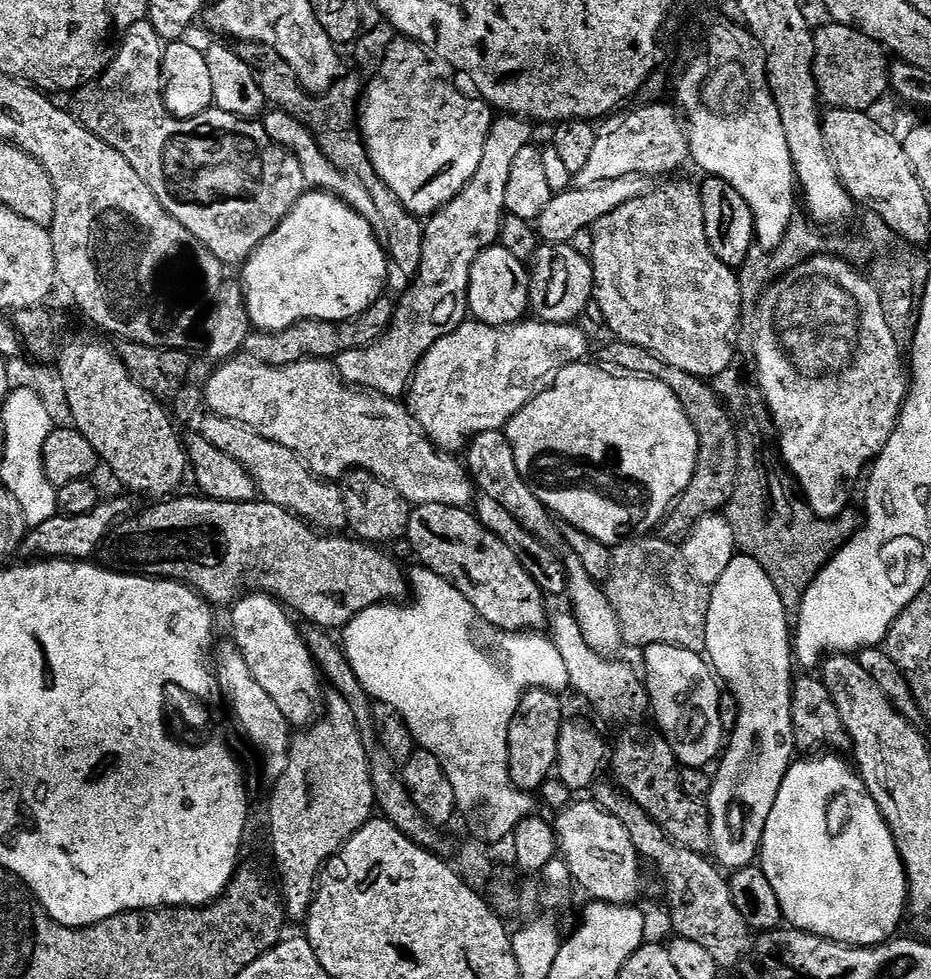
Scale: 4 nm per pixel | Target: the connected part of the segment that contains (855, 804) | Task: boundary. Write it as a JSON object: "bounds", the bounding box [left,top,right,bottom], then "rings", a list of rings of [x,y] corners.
{"bounds":[758,754,909,948],"rings":[[[812,754],[807,758],[800,758],[788,767],[786,778],[782,778],[782,786],[778,790],[778,798],[774,798],[774,810],[770,810],[770,818],[766,818],[766,830],[762,834],[762,842],[760,843],[760,855],[758,857],[758,867],[764,872],[766,878],[770,880],[774,893],[778,896],[778,902],[781,903],[781,912],[783,919],[787,921],[793,928],[798,928],[802,932],[813,932],[815,936],[825,936],[831,940],[837,940],[843,944],[853,944],[855,948],[872,948],[875,944],[887,944],[889,940],[897,935],[896,932],[900,928],[900,923],[904,920],[904,908],[909,907],[908,902],[908,872],[904,868],[904,859],[900,857],[900,848],[894,842],[894,834],[890,830],[890,826],[886,822],[886,818],[882,818],[882,810],[878,810],[878,802],[874,802],[874,798],[870,798],[870,790],[866,790],[864,780],[860,777],[859,771],[851,763],[848,764],[843,760],[840,754]]]}

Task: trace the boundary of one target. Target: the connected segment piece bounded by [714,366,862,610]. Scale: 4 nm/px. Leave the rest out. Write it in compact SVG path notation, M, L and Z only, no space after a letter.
M733 366L722 370L714 378L716 395L721 397L734 421L738 450L738 478L734 486L734 494L730 498L726 509L726 515L730 526L734 530L737 549L743 555L754 558L761 564L763 570L770 576L781 595L782 602L788 610L799 609L802 598L814 582L819 572L832 561L832 555L848 541L848 539L860 529L862 512L849 506L842 514L838 514L832 520L823 520L808 505L799 487L790 482L784 471L781 461L778 459L778 433L775 424L772 423L772 415L764 404L764 395L759 387L751 379L748 380Z

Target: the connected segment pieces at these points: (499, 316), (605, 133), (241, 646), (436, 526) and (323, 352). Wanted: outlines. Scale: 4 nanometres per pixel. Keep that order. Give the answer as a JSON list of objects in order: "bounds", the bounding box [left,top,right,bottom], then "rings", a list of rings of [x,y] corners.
[{"bounds":[468,246,531,326],"rings":[[[501,246],[487,248],[478,254],[470,270],[468,287],[468,310],[475,319],[490,326],[517,324],[529,315],[531,299],[530,272],[524,262]]]},{"bounds":[574,104,690,187],"rings":[[[648,104],[625,116],[609,115],[601,123],[605,124],[599,125],[594,150],[586,166],[574,175],[575,187],[594,187],[605,180],[625,177],[626,174],[658,178],[662,172],[672,172],[684,163],[687,165],[690,160],[688,134],[677,109],[672,108],[664,104]]]},{"bounds":[230,590,322,725],"rings":[[[252,590],[241,595],[231,605],[230,611],[231,643],[235,644],[242,654],[246,666],[250,666],[250,672],[254,674],[262,690],[266,690],[266,694],[274,698],[274,703],[278,705],[278,710],[282,710],[289,725],[311,724],[322,704],[322,676],[316,661],[312,659],[312,652],[308,649],[308,641],[302,632],[300,636],[299,630],[296,629],[297,621],[290,615],[289,609],[276,597]]]},{"bounds":[407,504,550,630],"rings":[[[418,504],[413,507],[408,523],[407,543],[412,543],[416,556],[423,567],[448,580],[476,609],[482,621],[504,630],[540,630],[549,623],[550,611],[544,605],[546,594],[536,585],[534,578],[522,566],[520,557],[502,538],[491,532],[468,508],[455,508],[445,504]]]},{"bounds":[245,294,396,368],"rings":[[[388,294],[380,296],[366,311],[349,320],[303,320],[280,332],[251,333],[246,341],[245,349],[250,350],[249,353],[261,360],[263,364],[281,368],[309,358],[331,361],[346,350],[369,348],[374,341],[383,338],[392,326],[396,304],[390,296]]]}]

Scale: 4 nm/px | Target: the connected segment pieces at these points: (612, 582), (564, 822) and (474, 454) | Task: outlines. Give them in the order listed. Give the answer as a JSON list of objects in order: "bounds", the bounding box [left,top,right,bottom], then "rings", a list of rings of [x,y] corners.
[{"bounds":[606,534,709,653],"rings":[[[659,534],[635,535],[621,540],[612,548],[612,569],[606,581],[606,591],[610,606],[620,623],[625,645],[633,644],[637,650],[643,650],[651,644],[669,644],[699,653],[705,651],[709,593],[705,585],[698,583],[690,574],[679,543],[665,540]]]},{"bounds":[554,799,642,904],"rings":[[[595,799],[580,800],[572,802],[568,807],[563,808],[555,815],[554,827],[558,840],[559,851],[563,860],[568,863],[568,869],[573,881],[577,885],[581,884],[589,892],[593,901],[601,900],[607,904],[631,904],[637,903],[640,896],[640,864],[642,857],[637,852],[634,842],[630,842],[630,834],[626,831],[626,826],[614,818],[602,806],[596,804]]]},{"bounds":[466,431,558,545],"rings":[[[499,431],[483,432],[473,436],[467,445],[467,452],[466,467],[475,487],[483,495],[498,498],[498,502],[502,502],[502,506],[506,506],[506,510],[510,510],[510,514],[514,514],[514,518],[527,532],[533,532],[546,544],[555,545],[558,540],[557,521],[554,519],[553,513],[549,512],[548,507],[532,493],[530,486],[522,478],[522,474],[518,474],[518,466],[514,462],[514,450],[510,446],[507,435],[503,431]]]}]

